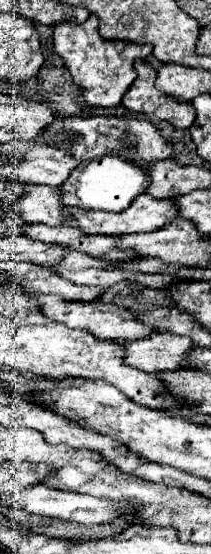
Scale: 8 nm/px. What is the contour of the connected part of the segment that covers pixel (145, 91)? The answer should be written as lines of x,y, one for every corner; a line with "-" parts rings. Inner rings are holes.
136,61
134,69
138,73
136,81
130,85
122,97
122,105
130,111
152,115
156,119
172,123
176,129
188,129
194,123
194,107
190,103
180,103
170,95
160,93
154,87
156,71
144,61

